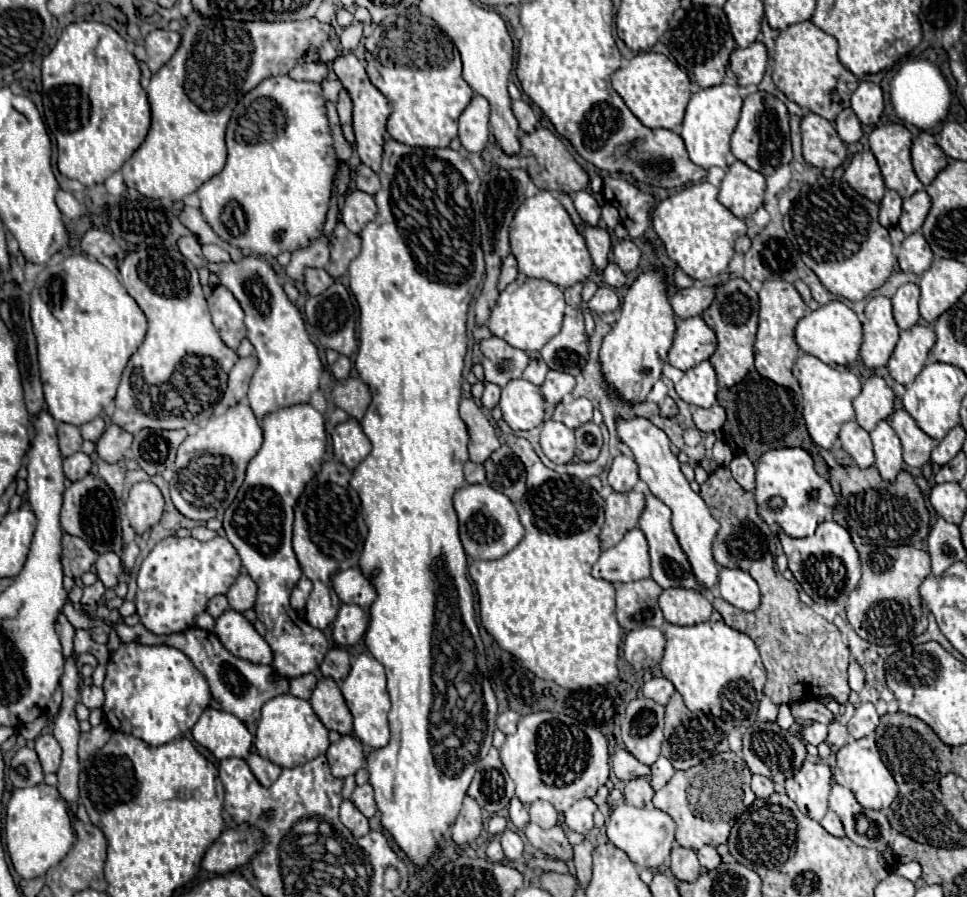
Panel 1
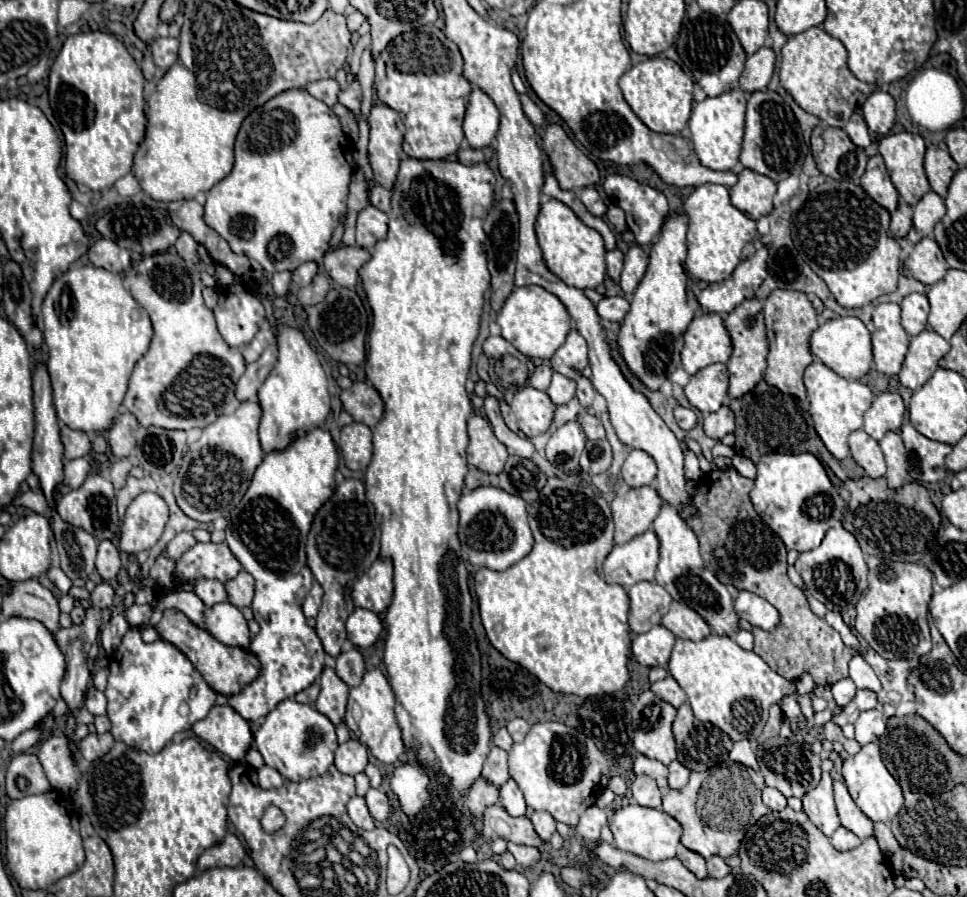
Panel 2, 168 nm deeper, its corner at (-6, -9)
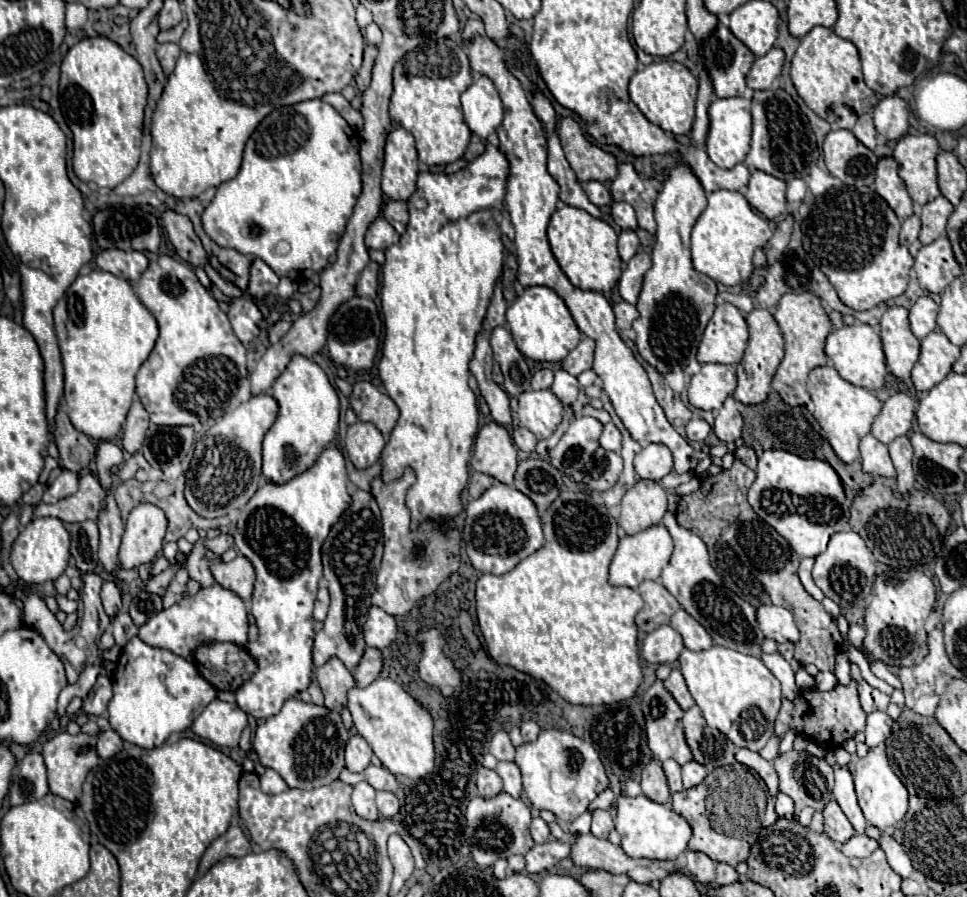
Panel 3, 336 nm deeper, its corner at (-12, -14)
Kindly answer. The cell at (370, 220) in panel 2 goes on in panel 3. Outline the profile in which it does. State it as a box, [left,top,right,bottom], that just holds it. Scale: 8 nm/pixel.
[366,216,400,250]

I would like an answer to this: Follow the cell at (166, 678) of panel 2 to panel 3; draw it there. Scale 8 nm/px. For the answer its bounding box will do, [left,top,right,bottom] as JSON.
[108,636,218,748]

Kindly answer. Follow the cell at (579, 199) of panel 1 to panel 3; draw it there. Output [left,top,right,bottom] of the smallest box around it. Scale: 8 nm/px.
[582,180,612,206]

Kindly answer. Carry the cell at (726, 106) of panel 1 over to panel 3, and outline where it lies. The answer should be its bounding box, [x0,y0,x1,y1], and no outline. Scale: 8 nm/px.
[706,98,750,168]

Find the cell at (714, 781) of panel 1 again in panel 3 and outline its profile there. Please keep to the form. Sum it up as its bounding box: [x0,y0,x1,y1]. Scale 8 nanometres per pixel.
[672,764,762,866]

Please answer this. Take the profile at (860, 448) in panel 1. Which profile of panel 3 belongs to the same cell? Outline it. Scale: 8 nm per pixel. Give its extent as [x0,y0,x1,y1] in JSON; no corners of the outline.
[860,434,896,478]

